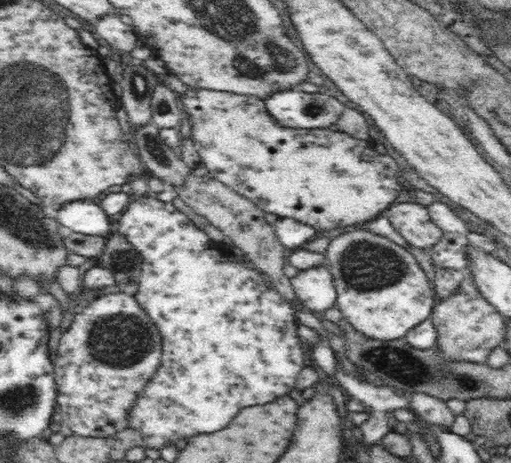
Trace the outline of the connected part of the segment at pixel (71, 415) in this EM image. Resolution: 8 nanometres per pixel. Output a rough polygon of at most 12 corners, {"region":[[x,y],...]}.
{"region":[[136,296],[76,310],[54,358],[62,422],[128,428],[162,362]]}

